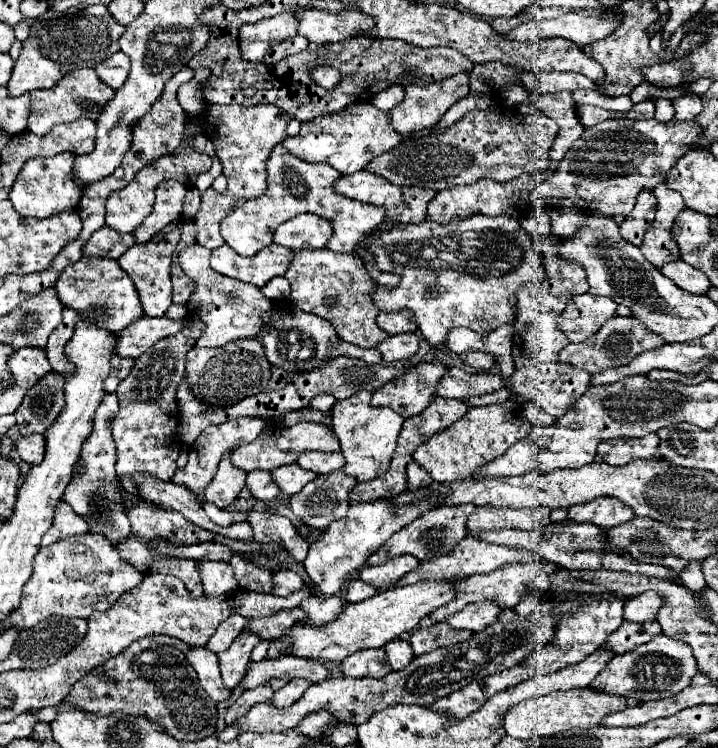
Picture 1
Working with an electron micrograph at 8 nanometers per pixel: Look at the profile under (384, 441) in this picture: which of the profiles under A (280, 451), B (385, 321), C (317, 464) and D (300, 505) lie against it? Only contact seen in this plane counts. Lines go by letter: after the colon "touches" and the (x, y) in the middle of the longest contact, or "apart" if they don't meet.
A: touches (337, 437)
B: apart
C: touches (344, 459)
D: touches (350, 475)

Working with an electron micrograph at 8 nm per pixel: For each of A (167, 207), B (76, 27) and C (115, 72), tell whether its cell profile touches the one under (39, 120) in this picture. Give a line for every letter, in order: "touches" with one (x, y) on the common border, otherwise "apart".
A: apart
B: touches (61, 78)
C: touches (101, 81)

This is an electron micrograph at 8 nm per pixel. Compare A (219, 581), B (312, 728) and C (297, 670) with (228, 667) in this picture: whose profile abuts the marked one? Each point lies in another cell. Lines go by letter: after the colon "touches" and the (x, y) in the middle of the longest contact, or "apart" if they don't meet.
A: apart
B: apart
C: touches (244, 670)

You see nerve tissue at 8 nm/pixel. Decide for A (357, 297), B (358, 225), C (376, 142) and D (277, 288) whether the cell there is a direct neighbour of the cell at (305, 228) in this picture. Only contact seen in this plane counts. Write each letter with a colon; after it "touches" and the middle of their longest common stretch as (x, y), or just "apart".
A: touches (310, 248)
B: touches (312, 213)
C: apart
D: apart

